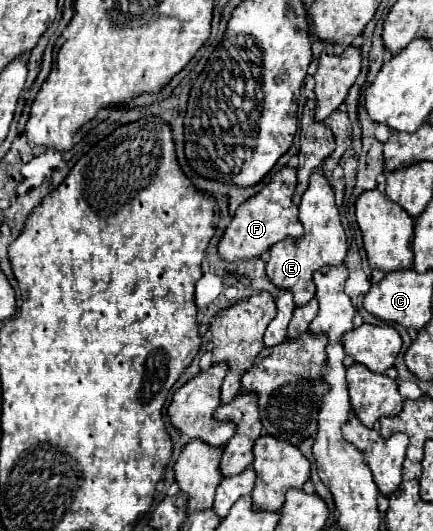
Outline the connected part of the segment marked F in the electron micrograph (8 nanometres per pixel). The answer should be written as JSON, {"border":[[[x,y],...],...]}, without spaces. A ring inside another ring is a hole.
{"border":[[[282,167],[272,181],[252,199],[242,203],[232,217],[228,229],[224,231],[220,243],[218,243],[218,253],[224,261],[236,263],[236,261],[250,261],[256,257],[262,257],[274,243],[292,237],[300,239],[302,237],[302,227],[298,221],[298,207],[292,203],[292,195],[296,189],[296,171],[292,167]]]}

